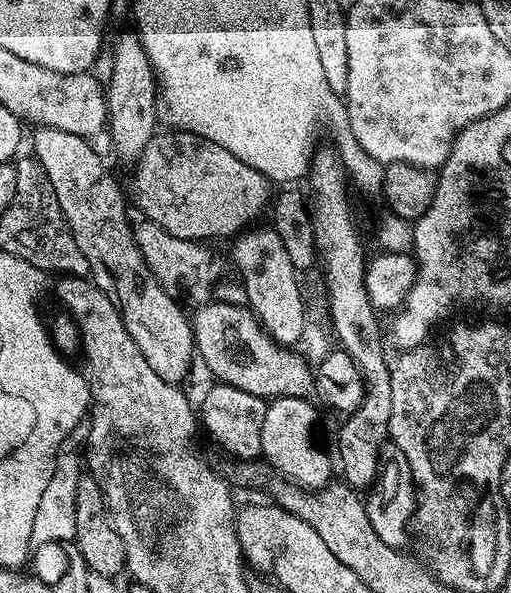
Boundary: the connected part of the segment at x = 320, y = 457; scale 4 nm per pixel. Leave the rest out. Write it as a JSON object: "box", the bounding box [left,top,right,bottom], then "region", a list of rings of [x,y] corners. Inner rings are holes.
{"box":[261,395,332,489],"region":[[[284,395],[270,400],[265,409],[265,421],[261,425],[261,455],[284,479],[290,479],[299,487],[318,489],[332,482],[331,459],[315,436],[315,422],[319,415],[312,400],[298,395]]]}

